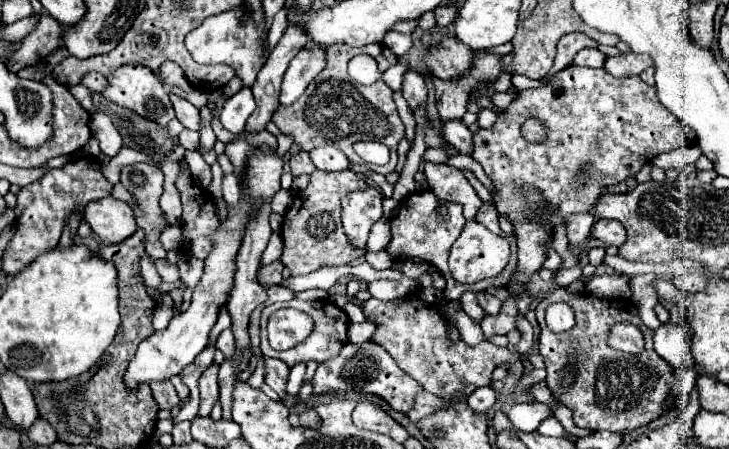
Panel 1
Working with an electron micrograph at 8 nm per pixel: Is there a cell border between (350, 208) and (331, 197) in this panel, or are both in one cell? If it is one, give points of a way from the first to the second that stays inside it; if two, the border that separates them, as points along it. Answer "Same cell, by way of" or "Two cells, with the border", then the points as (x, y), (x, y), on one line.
Two cells, with the border (365, 249), (354, 247), (352, 241), (345, 234), (341, 218), (341, 198), (350, 191), (366, 187), (369, 182)

